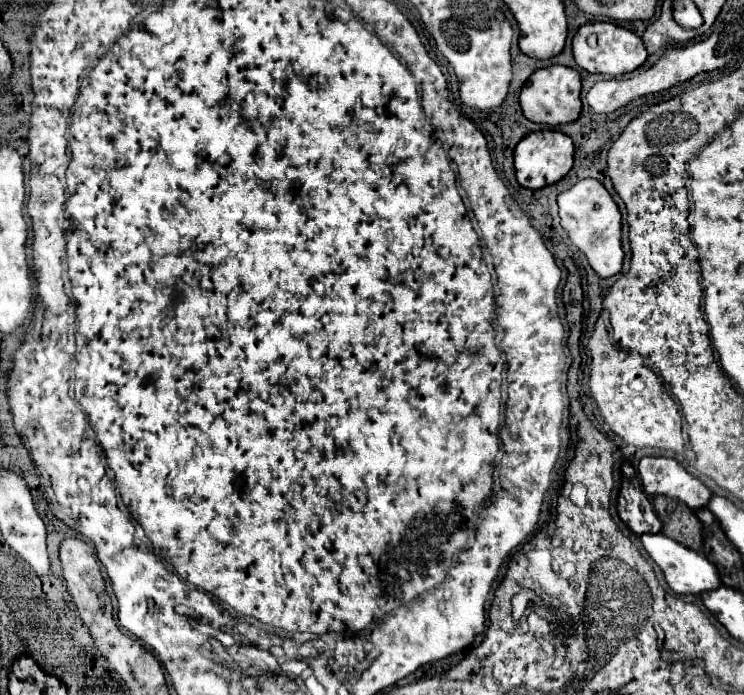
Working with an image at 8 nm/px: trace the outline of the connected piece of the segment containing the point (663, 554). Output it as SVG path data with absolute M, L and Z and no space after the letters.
M654 533L654 535L642 535L642 545L646 549L646 553L654 559L654 563L662 569L664 573L664 579L668 583L668 587L678 593L678 595L700 595L704 591L710 591L710 589L716 589L720 587L720 575L716 571L716 567L704 557L704 555L698 555L696 551L676 543L674 539L662 535L662 533Z

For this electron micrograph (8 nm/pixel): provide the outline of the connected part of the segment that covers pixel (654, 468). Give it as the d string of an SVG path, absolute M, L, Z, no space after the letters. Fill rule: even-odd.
M644 457L638 465L638 473L646 493L676 497L692 509L704 507L712 497L708 487L692 477L676 459Z

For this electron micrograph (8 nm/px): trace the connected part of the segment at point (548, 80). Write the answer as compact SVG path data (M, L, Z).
M550 65L534 71L520 91L520 107L524 117L534 123L546 123L554 127L554 125L576 121L582 109L578 71L564 65Z

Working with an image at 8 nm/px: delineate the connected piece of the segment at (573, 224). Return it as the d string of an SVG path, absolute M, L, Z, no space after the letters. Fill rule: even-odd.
M582 179L568 191L558 195L560 225L568 233L570 241L586 255L590 267L602 277L612 277L622 269L622 243L620 243L620 211L612 195L596 179Z

